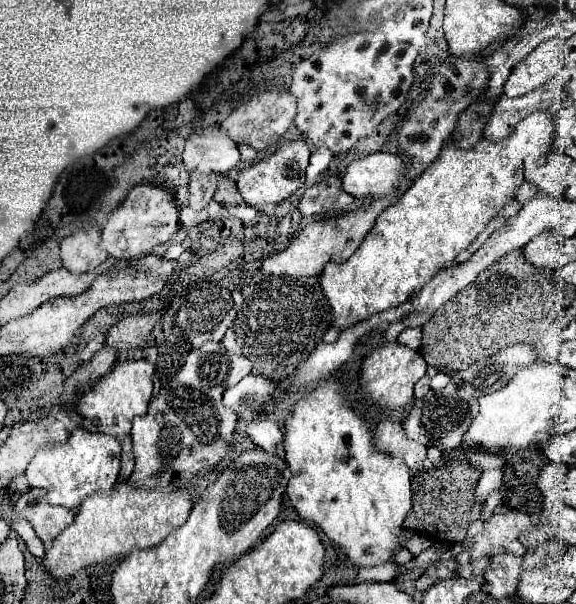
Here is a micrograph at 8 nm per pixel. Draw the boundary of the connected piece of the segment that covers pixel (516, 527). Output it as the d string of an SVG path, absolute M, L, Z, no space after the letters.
M497 510L493 516L485 522L485 532L475 538L473 550L471 550L471 562L483 558L483 556L497 556L497 554L515 554L523 556L525 546L519 542L519 536L523 530L529 528L527 514L517 510Z

